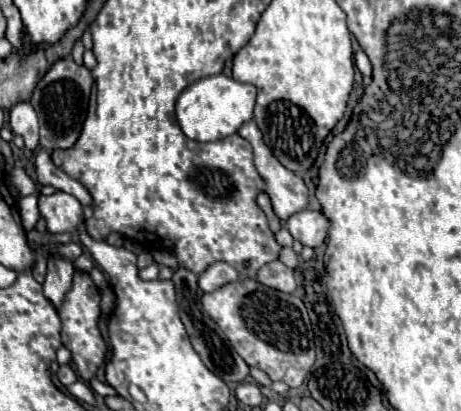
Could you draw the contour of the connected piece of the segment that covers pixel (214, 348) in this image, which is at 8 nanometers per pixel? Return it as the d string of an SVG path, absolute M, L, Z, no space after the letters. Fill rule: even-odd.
M178 266L178 270L176 270L174 276L172 276L172 282L174 282L176 292L178 292L178 306L180 306L180 312L182 312L182 322L186 324L186 330L188 330L192 348L198 352L198 356L202 358L202 362L206 364L206 368L208 368L210 372L214 372L214 374L216 374L218 378L222 378L226 384L240 384L240 382L248 376L248 364L246 364L244 358L230 346L228 338L226 338L224 332L218 328L218 324L216 324L210 316L204 316L204 314L200 312L200 306L198 306L198 296L200 296L200 290L198 290L198 276L192 274L188 268Z

